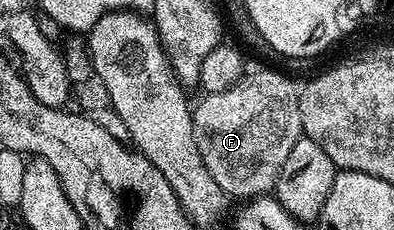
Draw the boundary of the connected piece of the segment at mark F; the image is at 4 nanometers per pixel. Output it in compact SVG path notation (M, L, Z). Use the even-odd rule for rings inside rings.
M263 69L260 73L251 73L248 72L246 75L239 78L237 83L233 83L226 89L225 91L217 91L216 93L208 93L206 95L200 96L200 101L197 100L193 105L193 112L191 114L191 118L193 119L193 139L197 139L197 151L201 151L201 159L205 159L205 168L209 171L209 175L213 175L213 179L217 183L217 187L221 187L221 191L228 198L231 197L247 197L243 199L254 199L256 197L262 197L264 195L270 194L272 190L275 188L275 184L277 183L277 179L279 178L279 172L281 171L281 167L285 167L285 158L289 156L289 151L293 151L293 143L297 143L300 137L303 136L303 128L301 127L301 107L299 106L299 89L297 85L294 85L293 82L290 81L289 78L286 77L283 73L274 73L271 69Z

